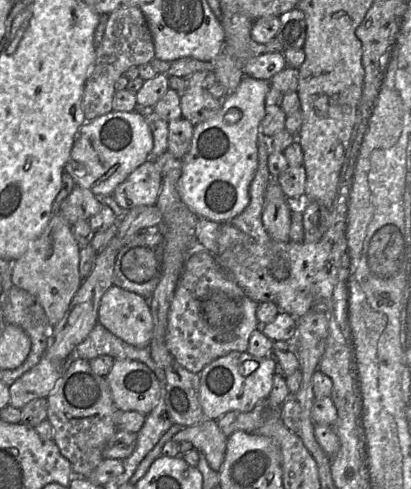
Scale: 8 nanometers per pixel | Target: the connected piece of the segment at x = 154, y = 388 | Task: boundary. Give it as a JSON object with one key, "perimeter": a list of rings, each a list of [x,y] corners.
{"perimeter":[[[115,359],[113,367],[105,377],[117,410],[138,411],[145,415],[151,412],[159,401],[161,386],[155,373],[144,363],[132,359]]]}

